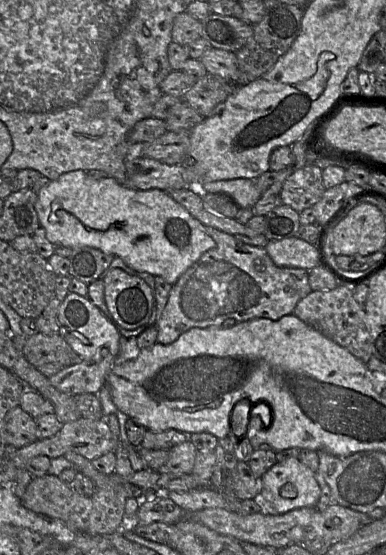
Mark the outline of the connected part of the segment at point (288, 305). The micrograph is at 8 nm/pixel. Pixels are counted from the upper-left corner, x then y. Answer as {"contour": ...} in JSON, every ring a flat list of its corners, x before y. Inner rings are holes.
{"contour":[[205,226,205,229,214,239,216,246,205,252,172,286,167,305,157,323,157,343,171,344,192,328,221,327,223,322,230,318,238,322,256,318,278,320,293,314,297,303,312,291,307,270,279,267,271,260,264,248,245,244,210,226]]}

